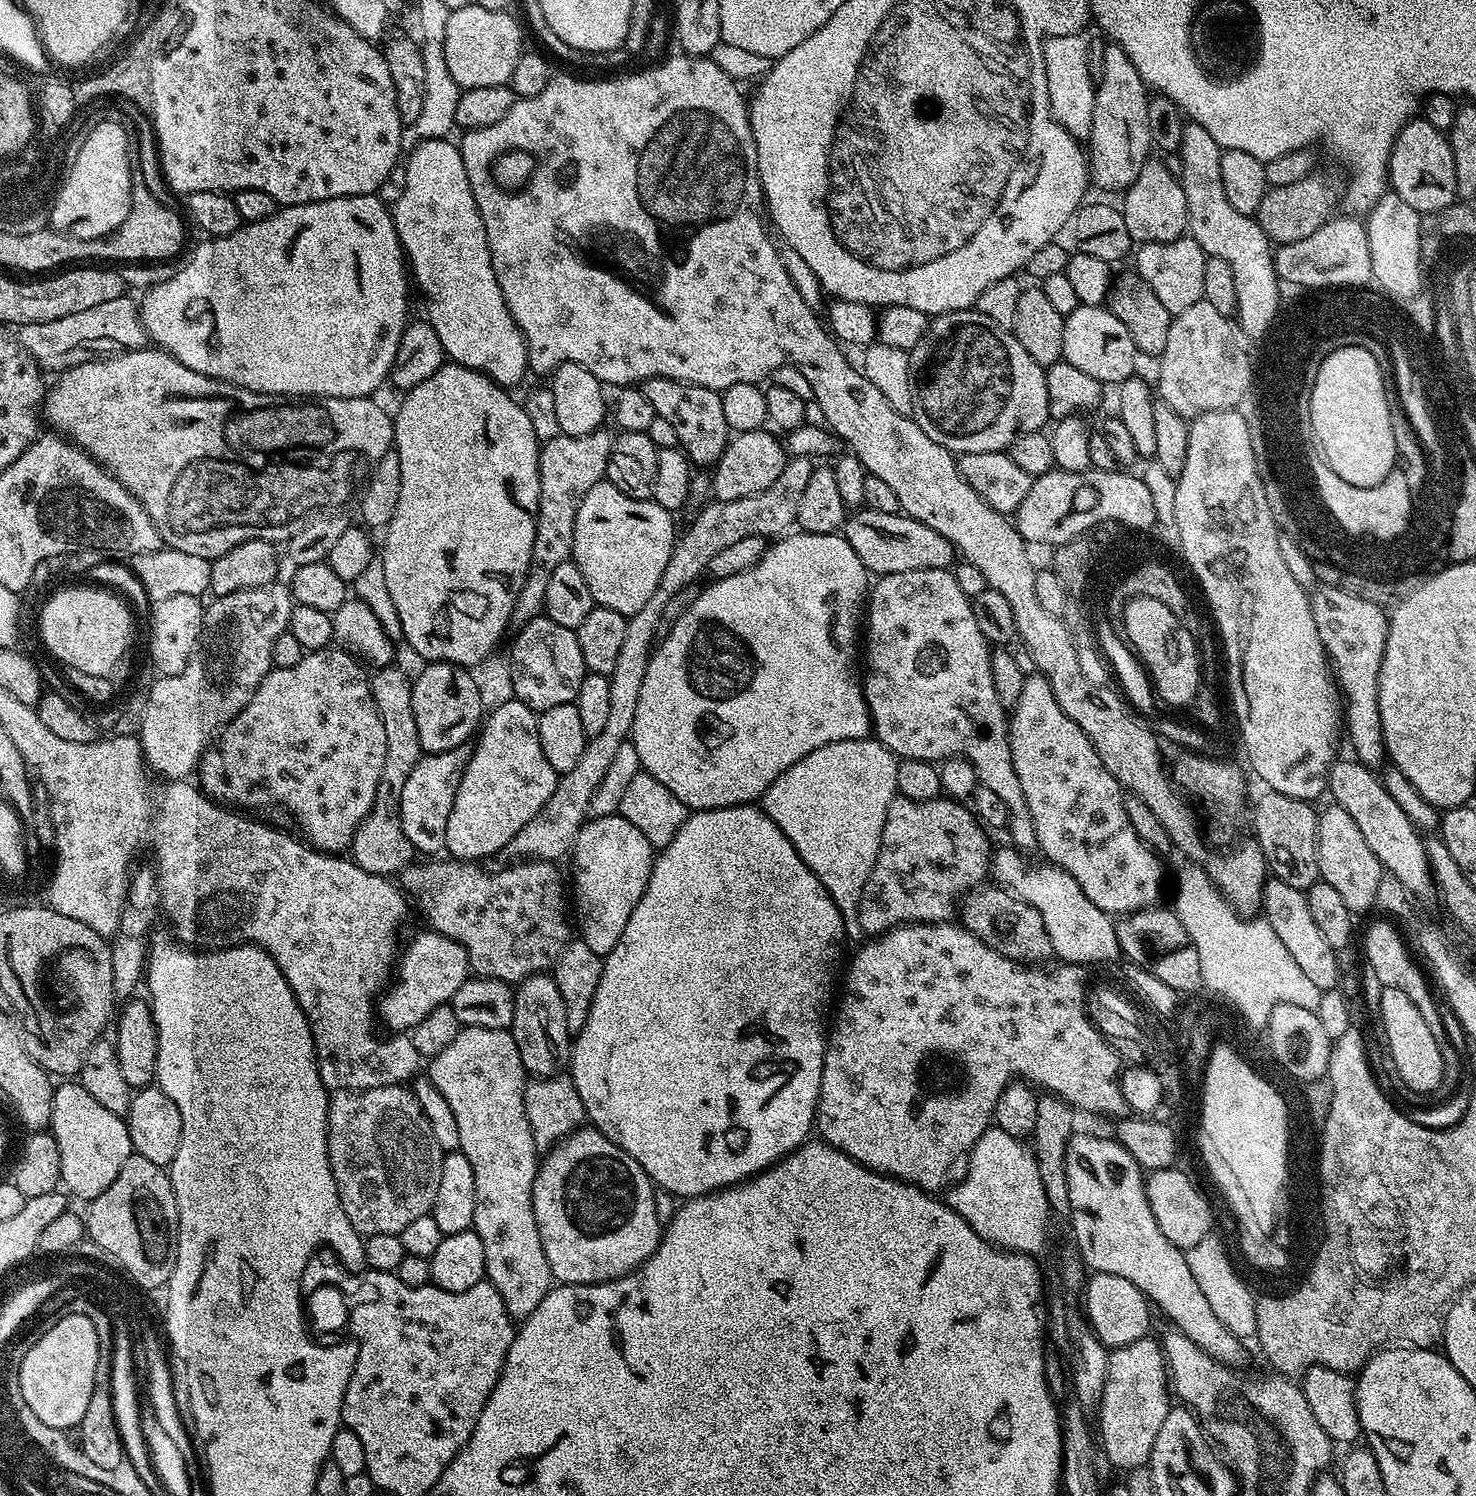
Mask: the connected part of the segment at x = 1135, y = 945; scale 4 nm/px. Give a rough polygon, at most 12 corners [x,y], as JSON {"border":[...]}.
{"border":[[1171,907],[1115,921],[1123,959],[1177,994],[1201,991],[1198,950]]}

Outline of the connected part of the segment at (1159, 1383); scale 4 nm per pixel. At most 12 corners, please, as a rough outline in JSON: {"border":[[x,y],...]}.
{"border":[[1161,1341],[1108,1354],[1098,1444],[1147,1465],[1170,1407]]}

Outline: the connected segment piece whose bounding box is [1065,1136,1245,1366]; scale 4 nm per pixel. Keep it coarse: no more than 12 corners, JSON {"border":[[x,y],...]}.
{"border":[[1115,1140],[1065,1154],[1078,1255],[1142,1290],[1220,1364],[1245,1341],[1214,1314],[1185,1249]]}

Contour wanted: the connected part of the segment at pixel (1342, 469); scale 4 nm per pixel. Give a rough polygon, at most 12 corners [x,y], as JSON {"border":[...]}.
{"border":[[1342,346],[1318,370],[1312,432],[1350,486],[1396,467],[1384,372]]}

